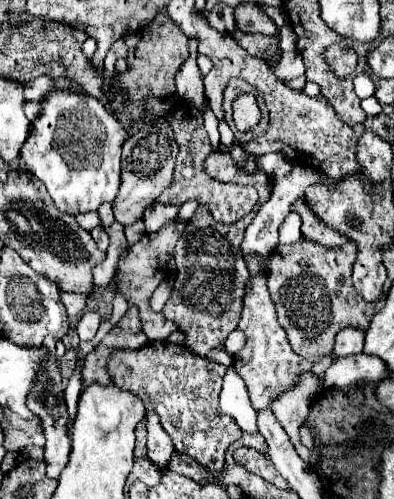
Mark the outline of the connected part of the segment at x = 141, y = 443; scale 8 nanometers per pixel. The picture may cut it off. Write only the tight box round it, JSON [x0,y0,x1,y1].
[135,419,149,458]

